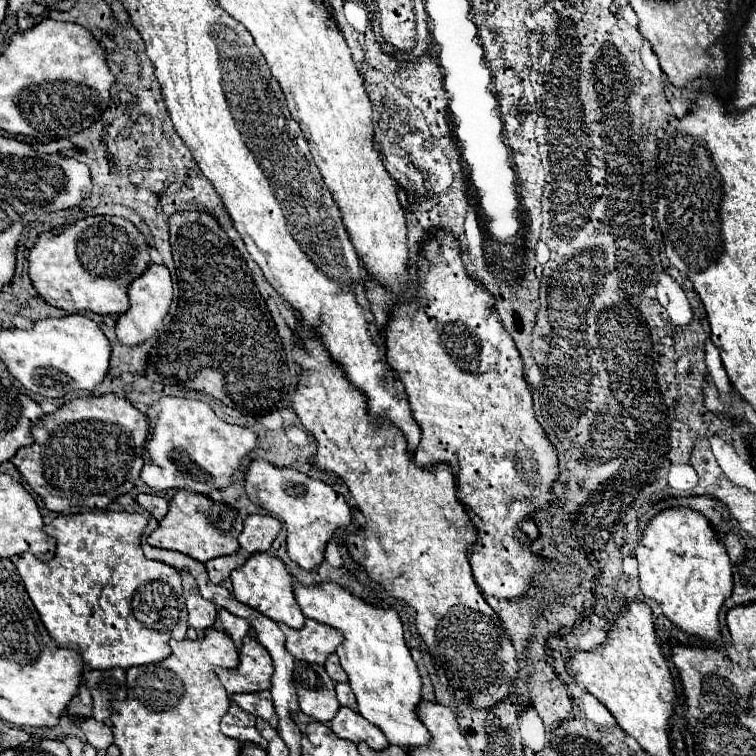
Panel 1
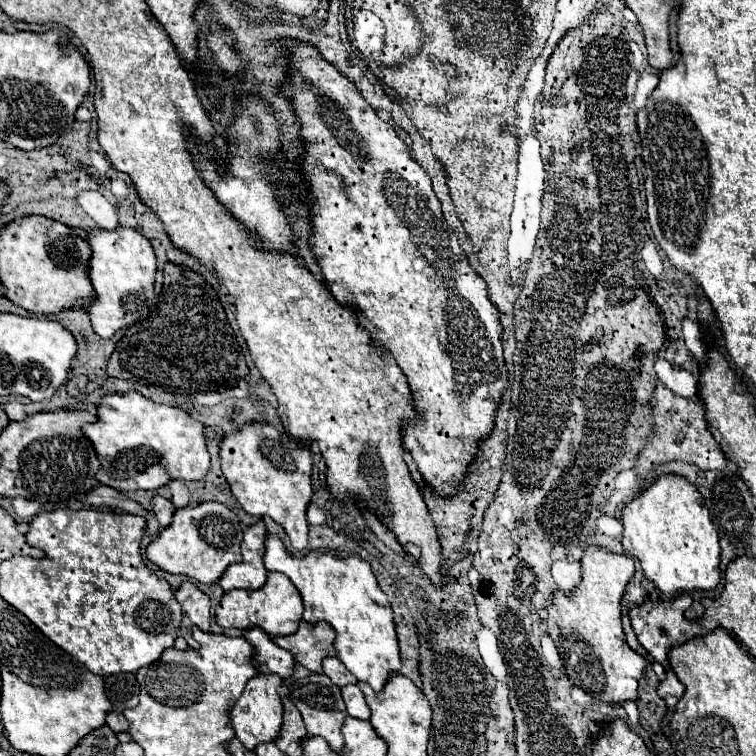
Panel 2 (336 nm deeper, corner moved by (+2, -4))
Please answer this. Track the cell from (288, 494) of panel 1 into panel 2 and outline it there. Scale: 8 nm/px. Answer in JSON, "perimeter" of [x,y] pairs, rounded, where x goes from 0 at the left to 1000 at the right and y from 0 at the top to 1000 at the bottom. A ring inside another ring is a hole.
{"perimeter":[[[327,560],[316,573],[300,575],[292,586],[292,620],[319,671],[329,681],[356,681],[364,687],[390,726],[403,726],[409,716],[406,671],[411,647],[414,604],[406,594],[388,594],[374,586],[374,573],[353,560]]]}

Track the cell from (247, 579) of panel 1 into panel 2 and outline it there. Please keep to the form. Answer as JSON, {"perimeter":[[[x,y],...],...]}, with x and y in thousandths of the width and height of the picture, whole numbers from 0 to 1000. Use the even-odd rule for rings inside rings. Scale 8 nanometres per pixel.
{"perimeter":[[[358,755],[353,761],[353,769],[345,779],[337,782],[300,782],[292,792],[292,798],[284,806],[284,819],[292,829],[313,829],[313,832],[329,832],[335,827],[345,829],[356,840],[385,840],[396,829],[401,813],[401,795],[396,790],[396,782],[390,774],[374,761]]]}

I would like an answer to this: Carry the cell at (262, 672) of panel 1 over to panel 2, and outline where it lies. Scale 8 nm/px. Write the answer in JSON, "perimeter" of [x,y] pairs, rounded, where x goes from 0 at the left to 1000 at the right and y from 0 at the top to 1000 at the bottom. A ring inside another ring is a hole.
{"perimeter":[[[343,890],[343,893],[332,896],[321,919],[313,925],[313,930],[306,938],[306,954],[311,962],[311,972],[332,993],[337,991],[337,985],[364,980],[369,972],[374,933],[372,933],[366,911],[372,909],[372,903],[374,903],[374,898],[369,898],[369,893],[361,893],[361,890]]]}

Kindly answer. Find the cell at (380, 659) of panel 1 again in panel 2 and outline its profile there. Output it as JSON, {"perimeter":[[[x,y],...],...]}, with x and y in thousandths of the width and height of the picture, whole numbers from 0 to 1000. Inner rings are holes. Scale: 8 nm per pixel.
{"perimeter":[[[356,708],[351,716],[351,750],[353,755],[372,755],[377,758],[388,774],[396,779],[401,798],[403,798],[403,811],[401,819],[409,821],[411,827],[417,821],[433,821],[446,843],[440,856],[446,858],[446,869],[454,874],[454,880],[478,901],[493,909],[493,914],[507,914],[512,906],[515,893],[530,888],[530,869],[528,869],[528,853],[525,853],[525,837],[520,827],[520,808],[515,800],[512,787],[504,782],[491,747],[472,734],[454,734],[454,731],[427,731],[427,729],[411,729],[403,737],[388,737],[380,731],[377,721],[366,708]]]}

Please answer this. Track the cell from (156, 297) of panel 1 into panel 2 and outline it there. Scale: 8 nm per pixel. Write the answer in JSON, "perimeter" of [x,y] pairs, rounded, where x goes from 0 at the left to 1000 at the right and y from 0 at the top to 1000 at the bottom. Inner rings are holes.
{"perimeter":[[[152,303],[152,306],[123,306],[115,308],[115,319],[120,321],[120,345],[118,345],[118,366],[123,382],[128,385],[126,398],[118,403],[118,422],[123,438],[144,448],[152,438],[181,425],[202,398],[202,374],[205,374],[205,335],[200,321],[181,308],[179,303]]]}

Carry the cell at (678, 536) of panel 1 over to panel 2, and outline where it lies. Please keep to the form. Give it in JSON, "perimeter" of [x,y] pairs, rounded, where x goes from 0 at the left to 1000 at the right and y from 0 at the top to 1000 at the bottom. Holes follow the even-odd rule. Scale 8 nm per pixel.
{"perimeter":[[[896,628],[869,631],[856,649],[837,660],[821,681],[824,689],[824,726],[829,734],[843,737],[851,758],[880,787],[898,787],[901,782],[938,782],[954,769],[951,758],[951,713],[948,700],[940,692],[938,673],[930,668],[930,657],[919,642]]]}

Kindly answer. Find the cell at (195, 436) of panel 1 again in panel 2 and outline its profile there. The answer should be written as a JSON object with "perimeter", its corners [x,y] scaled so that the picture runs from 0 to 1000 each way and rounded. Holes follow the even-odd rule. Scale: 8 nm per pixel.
{"perimeter":[[[181,517],[139,522],[128,538],[131,557],[112,562],[110,573],[126,589],[134,610],[128,634],[157,649],[213,647],[224,636],[269,636],[276,623],[276,597],[269,560],[247,544],[205,533]]]}

